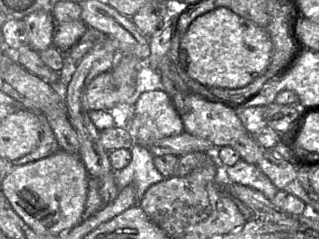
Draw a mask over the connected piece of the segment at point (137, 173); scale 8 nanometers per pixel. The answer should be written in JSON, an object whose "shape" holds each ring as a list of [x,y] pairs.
{"shape":[[[133,143],[129,150],[130,162],[124,168],[114,171],[114,179],[118,191],[126,186],[134,187],[138,194],[139,204],[145,191],[164,177],[154,166],[154,155],[148,148]]]}

